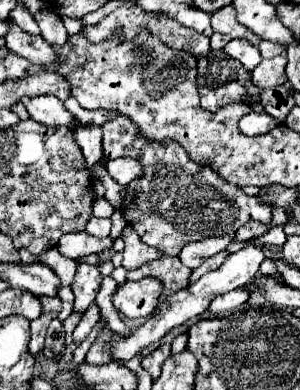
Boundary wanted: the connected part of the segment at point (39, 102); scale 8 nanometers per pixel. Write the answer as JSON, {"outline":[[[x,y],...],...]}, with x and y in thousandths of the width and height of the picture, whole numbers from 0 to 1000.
{"outline":[[[113,246],[80,251],[73,267],[100,287],[100,297],[153,323],[233,323],[247,328],[247,297],[213,277],[207,256],[187,246]]]}

